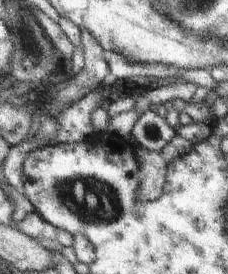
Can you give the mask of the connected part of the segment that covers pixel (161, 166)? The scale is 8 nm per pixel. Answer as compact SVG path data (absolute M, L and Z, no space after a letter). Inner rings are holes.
M139 147L136 160L141 168L141 186L139 198L143 200L159 200L163 196L163 186L167 183L168 163L159 152L151 152Z

